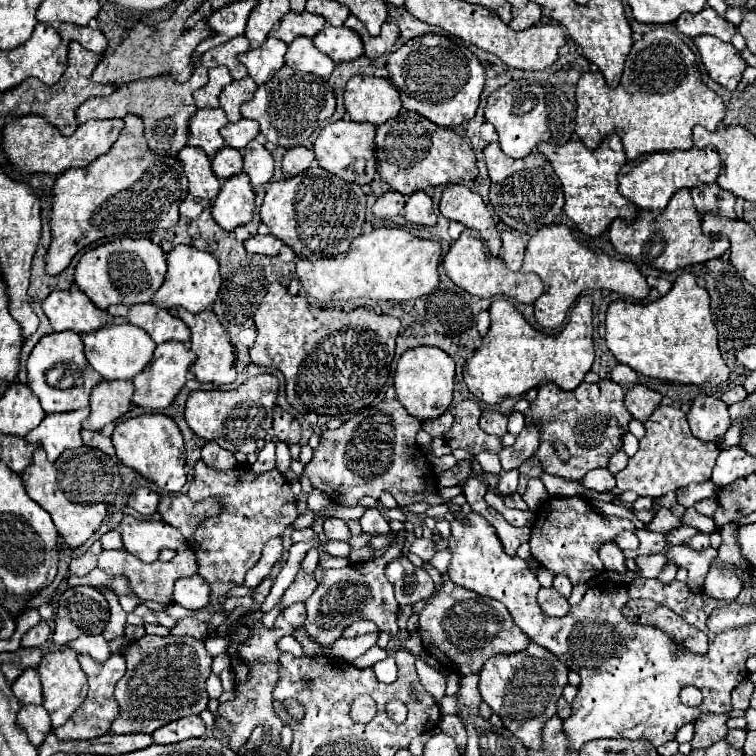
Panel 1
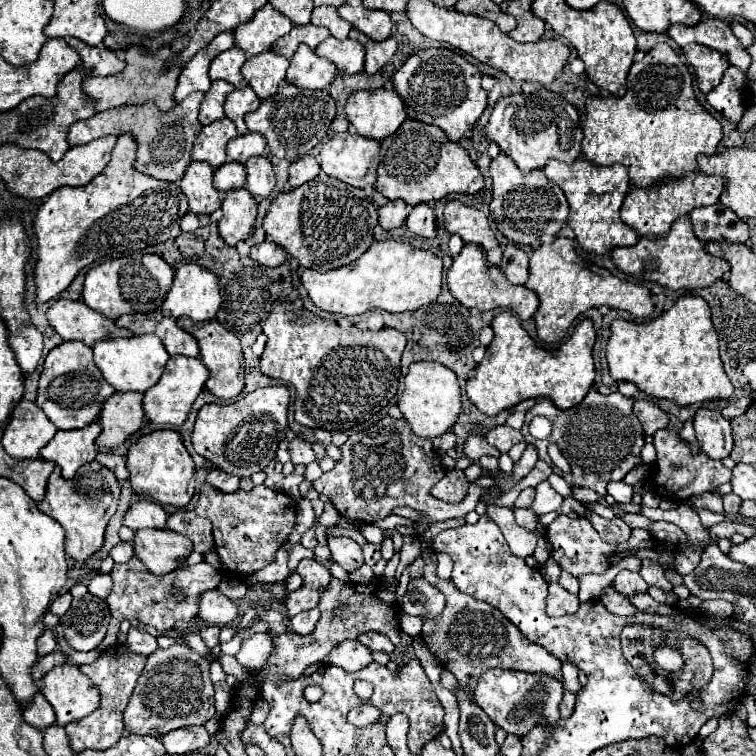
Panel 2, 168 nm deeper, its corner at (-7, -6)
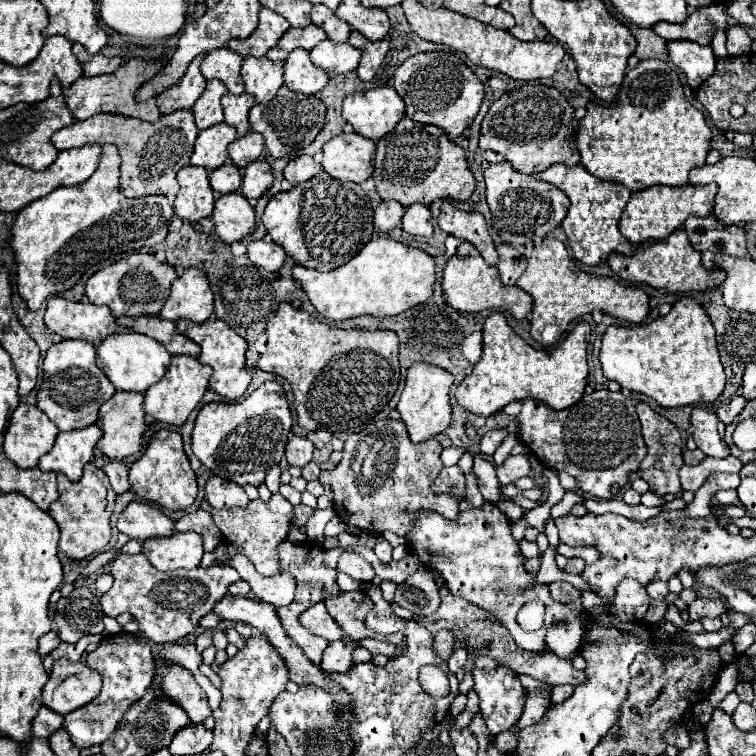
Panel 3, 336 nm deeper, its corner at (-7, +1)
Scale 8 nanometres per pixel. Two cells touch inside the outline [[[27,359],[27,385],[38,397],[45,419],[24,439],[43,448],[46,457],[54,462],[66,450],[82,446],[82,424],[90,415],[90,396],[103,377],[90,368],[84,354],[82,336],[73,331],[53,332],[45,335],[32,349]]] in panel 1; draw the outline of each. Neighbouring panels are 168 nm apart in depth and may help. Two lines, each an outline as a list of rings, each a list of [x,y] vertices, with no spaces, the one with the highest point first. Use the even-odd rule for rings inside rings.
[[[73,331],[53,332],[42,337],[32,350],[26,364],[26,384],[38,397],[45,414],[67,413],[90,405],[91,391],[103,377],[88,365],[81,335]]]
[[[90,407],[67,413],[46,414],[41,424],[24,439],[29,444],[43,448],[46,457],[54,462],[66,450],[82,446],[82,424],[90,415]]]

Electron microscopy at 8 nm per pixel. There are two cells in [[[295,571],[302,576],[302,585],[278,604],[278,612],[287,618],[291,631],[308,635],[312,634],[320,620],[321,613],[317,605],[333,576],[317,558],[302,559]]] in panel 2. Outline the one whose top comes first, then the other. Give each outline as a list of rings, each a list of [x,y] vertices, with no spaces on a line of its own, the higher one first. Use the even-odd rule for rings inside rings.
[[[317,558],[302,559],[295,571],[302,576],[301,587],[287,594],[286,600],[278,604],[278,612],[288,621],[299,613],[317,608],[320,596],[333,578],[329,568]]]
[[[318,608],[299,613],[288,621],[290,630],[299,635],[312,634],[318,620],[320,620],[320,615]]]

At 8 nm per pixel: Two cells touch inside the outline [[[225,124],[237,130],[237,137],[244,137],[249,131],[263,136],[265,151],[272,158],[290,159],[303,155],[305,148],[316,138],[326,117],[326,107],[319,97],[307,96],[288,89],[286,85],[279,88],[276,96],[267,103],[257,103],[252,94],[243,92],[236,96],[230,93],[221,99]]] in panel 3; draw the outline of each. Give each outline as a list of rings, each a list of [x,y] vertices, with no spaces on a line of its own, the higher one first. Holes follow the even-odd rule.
[[[286,85],[279,88],[276,96],[267,103],[257,103],[249,112],[251,131],[263,136],[265,151],[272,158],[290,159],[303,155],[305,148],[316,138],[326,117],[326,107],[319,97],[307,96],[288,89]]]
[[[243,92],[238,96],[230,93],[222,96],[223,122],[237,130],[237,137],[244,137],[251,131],[249,112],[256,104],[254,96],[247,92]]]

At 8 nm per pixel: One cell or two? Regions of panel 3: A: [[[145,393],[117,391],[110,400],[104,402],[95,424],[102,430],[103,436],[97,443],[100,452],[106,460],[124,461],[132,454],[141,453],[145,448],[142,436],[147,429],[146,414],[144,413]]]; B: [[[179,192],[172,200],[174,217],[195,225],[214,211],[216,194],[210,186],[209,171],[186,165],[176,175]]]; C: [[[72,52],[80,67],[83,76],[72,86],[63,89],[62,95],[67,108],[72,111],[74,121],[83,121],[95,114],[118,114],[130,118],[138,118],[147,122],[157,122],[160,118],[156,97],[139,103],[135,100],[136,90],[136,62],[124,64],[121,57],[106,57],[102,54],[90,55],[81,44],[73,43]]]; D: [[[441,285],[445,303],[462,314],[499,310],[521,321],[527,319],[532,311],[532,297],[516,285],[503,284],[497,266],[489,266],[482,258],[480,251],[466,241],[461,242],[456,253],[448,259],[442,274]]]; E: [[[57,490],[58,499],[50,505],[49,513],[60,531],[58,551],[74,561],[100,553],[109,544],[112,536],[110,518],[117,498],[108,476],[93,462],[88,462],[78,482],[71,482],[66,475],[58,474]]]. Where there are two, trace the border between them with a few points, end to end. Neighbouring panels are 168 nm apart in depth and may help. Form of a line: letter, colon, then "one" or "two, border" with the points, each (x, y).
A: one
B: one
C: two, border (123, 62), (110, 73), (90, 77), (83, 76)
D: one
E: one

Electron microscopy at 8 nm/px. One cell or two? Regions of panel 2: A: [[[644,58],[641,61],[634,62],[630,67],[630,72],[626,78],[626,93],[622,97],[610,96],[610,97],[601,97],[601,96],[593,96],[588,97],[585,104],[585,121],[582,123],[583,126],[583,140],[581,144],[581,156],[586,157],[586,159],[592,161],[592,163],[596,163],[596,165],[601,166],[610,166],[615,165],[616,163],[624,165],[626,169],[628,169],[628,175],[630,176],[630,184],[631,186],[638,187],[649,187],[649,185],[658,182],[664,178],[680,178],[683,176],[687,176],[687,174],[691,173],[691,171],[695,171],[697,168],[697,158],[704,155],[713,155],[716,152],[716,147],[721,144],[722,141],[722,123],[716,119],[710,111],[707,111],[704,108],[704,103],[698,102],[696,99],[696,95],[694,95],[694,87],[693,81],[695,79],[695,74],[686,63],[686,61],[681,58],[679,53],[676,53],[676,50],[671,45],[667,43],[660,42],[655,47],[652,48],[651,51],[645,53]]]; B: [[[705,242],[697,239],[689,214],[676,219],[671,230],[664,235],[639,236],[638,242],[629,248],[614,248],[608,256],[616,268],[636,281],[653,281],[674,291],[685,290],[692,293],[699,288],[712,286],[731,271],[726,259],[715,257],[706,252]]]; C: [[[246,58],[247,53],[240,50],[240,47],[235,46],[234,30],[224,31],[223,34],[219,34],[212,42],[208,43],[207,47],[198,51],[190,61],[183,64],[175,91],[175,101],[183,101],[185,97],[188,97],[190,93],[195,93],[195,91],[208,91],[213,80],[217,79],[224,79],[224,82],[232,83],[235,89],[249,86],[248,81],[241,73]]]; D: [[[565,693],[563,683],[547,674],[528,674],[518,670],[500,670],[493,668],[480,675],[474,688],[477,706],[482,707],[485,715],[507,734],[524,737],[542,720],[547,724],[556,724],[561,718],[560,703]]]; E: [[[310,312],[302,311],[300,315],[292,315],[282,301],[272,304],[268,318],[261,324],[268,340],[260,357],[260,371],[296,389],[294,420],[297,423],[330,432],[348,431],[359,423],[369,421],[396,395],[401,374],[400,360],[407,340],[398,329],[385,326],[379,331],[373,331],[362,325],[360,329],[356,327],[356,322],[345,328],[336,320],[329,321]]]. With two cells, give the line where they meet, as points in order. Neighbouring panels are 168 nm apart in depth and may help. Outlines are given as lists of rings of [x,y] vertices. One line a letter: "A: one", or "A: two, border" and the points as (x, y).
A: one
B: one
C: two, border (234, 46), (232, 45), (220, 52), (209, 64), (208, 75), (213, 79)
D: one
E: one

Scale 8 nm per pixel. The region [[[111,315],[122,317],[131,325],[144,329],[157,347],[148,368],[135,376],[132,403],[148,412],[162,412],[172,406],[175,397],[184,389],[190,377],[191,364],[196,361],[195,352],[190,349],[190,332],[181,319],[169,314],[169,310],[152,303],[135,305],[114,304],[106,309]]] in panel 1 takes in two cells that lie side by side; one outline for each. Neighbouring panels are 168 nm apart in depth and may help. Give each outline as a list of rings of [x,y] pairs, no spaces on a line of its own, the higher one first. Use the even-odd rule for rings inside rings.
[[[152,303],[135,305],[114,304],[106,309],[111,315],[122,317],[131,325],[144,329],[155,344],[177,341],[190,342],[189,328],[181,319],[169,314],[169,310],[156,307]]]
[[[177,341],[157,344],[148,368],[135,376],[132,403],[143,407],[148,412],[162,412],[172,406],[175,397],[184,389],[190,377],[191,364],[196,361],[195,352],[190,349],[190,342],[178,344]]]

